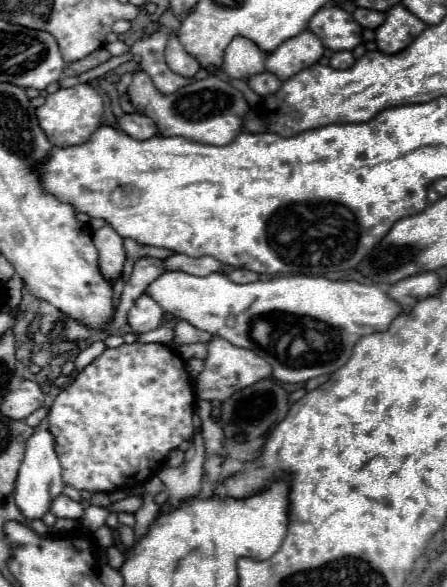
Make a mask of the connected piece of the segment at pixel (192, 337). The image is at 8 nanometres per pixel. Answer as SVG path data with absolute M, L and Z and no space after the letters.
M187 321L179 323L179 329L175 329L175 345L185 345L185 343L209 343L213 339L211 333L201 331L197 327L193 327Z

